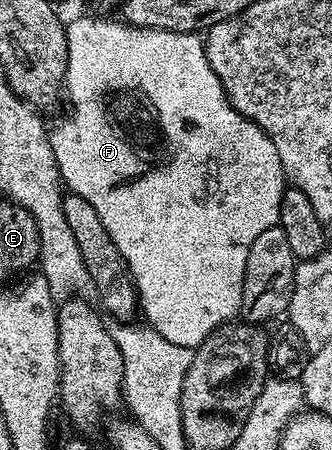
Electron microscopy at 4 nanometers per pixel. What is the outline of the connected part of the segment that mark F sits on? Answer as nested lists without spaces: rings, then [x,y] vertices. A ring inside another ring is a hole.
[[[82,16],[79,20],[69,21],[69,23],[66,24],[66,37],[68,38],[68,62],[66,63],[64,96],[65,99],[66,96],[70,99],[70,113],[67,114],[66,120],[60,121],[55,128],[51,127],[48,132],[50,145],[54,151],[54,157],[56,158],[58,174],[62,177],[63,185],[65,185],[73,195],[85,198],[85,200],[96,210],[96,214],[100,214],[100,222],[104,222],[104,230],[108,230],[112,242],[116,242],[118,255],[121,256],[123,264],[129,268],[130,275],[134,278],[134,285],[138,288],[138,303],[140,305],[140,310],[144,316],[146,314],[145,323],[149,325],[149,327],[157,330],[164,338],[168,338],[168,342],[176,342],[176,346],[197,349],[198,345],[203,344],[209,336],[215,335],[223,326],[229,325],[231,321],[235,319],[235,317],[233,318],[234,315],[237,317],[239,313],[241,313],[241,287],[244,286],[245,267],[247,265],[248,254],[252,247],[252,242],[254,242],[264,230],[268,230],[269,227],[278,226],[282,195],[288,186],[286,175],[280,166],[280,154],[276,154],[276,146],[272,146],[272,138],[268,138],[268,134],[264,134],[264,130],[260,130],[260,126],[256,126],[256,122],[244,118],[244,114],[240,114],[231,106],[230,99],[226,96],[226,91],[220,82],[220,78],[216,78],[216,74],[208,62],[208,58],[206,57],[206,45],[201,35],[193,32],[169,32],[168,30],[160,30],[159,28],[134,28],[131,24],[125,22],[113,24],[110,20],[93,20],[90,16]]]

